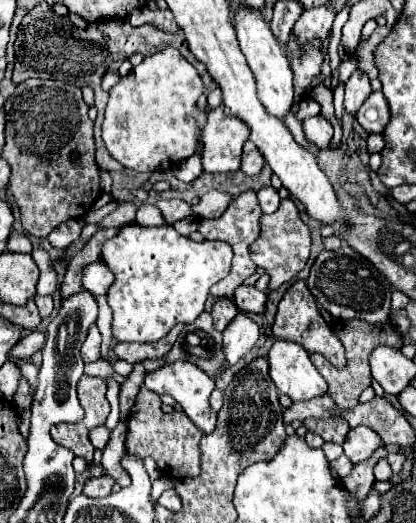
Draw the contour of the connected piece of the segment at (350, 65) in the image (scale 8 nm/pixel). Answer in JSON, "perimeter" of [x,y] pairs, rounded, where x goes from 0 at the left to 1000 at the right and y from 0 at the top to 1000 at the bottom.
{"perimeter":[[[844,107],[839,115],[822,119],[815,126],[815,147],[813,155],[834,155],[844,141],[858,132],[858,111]]]}

